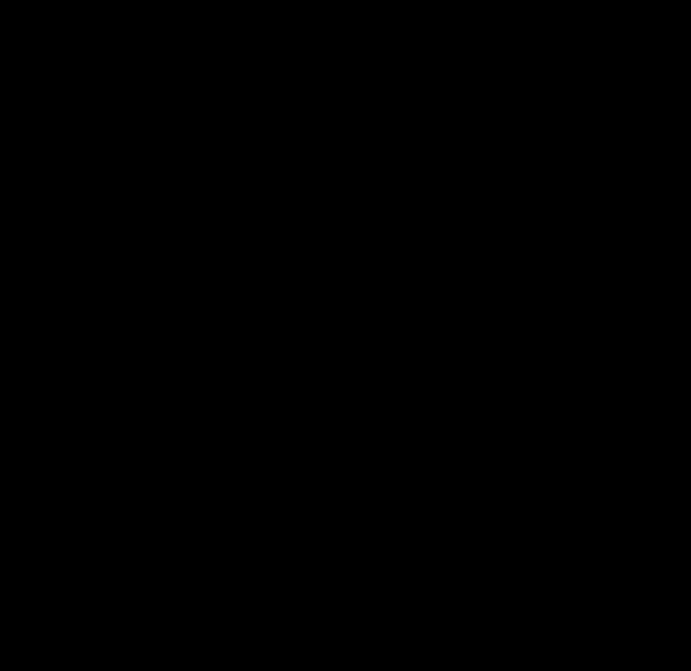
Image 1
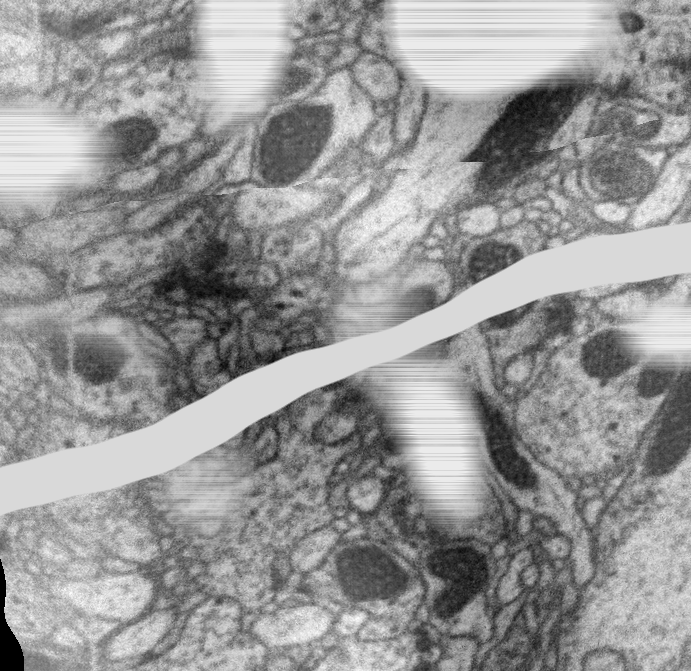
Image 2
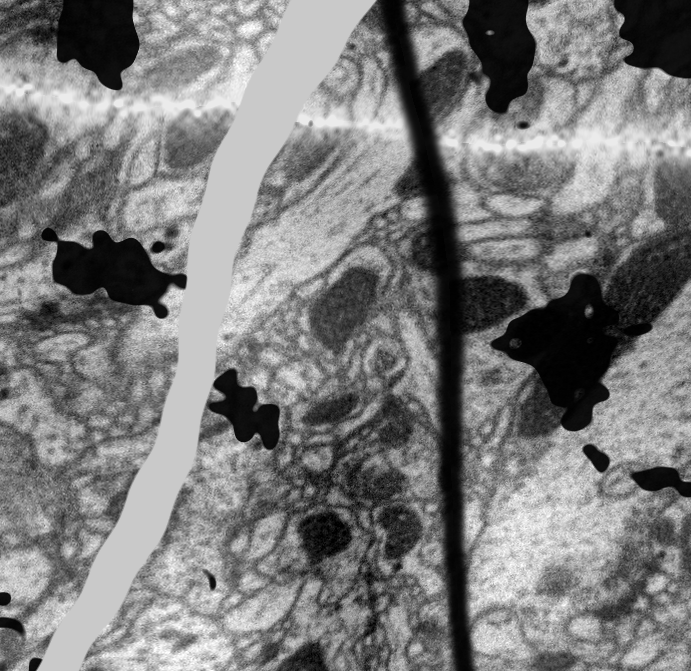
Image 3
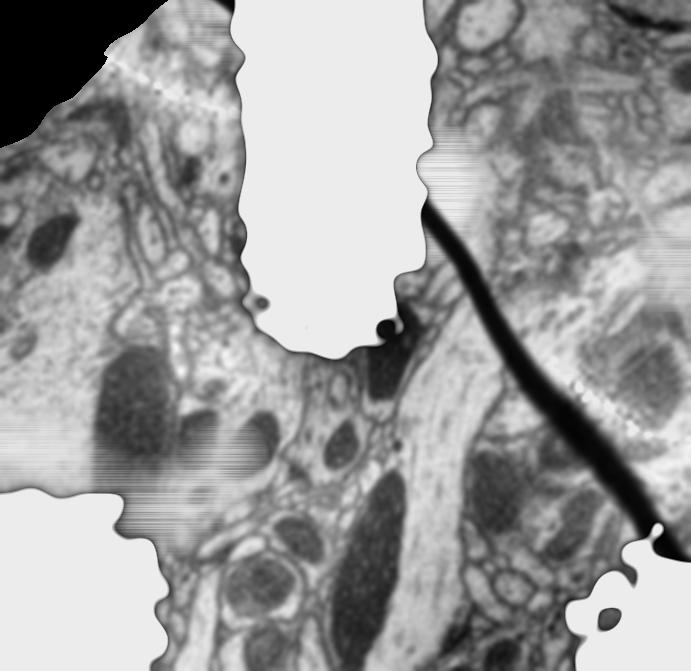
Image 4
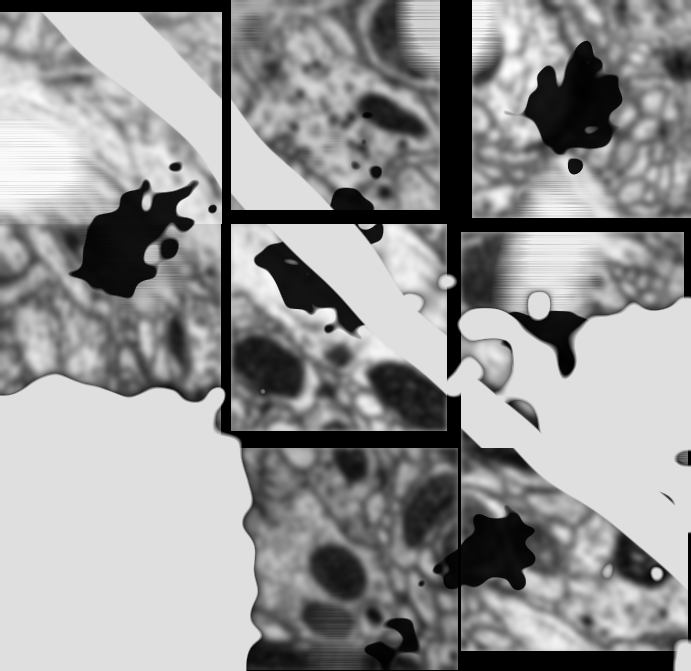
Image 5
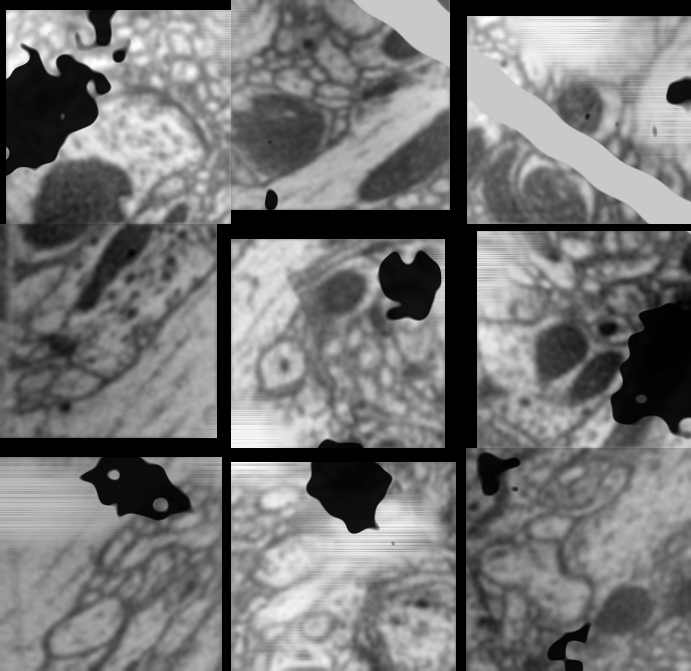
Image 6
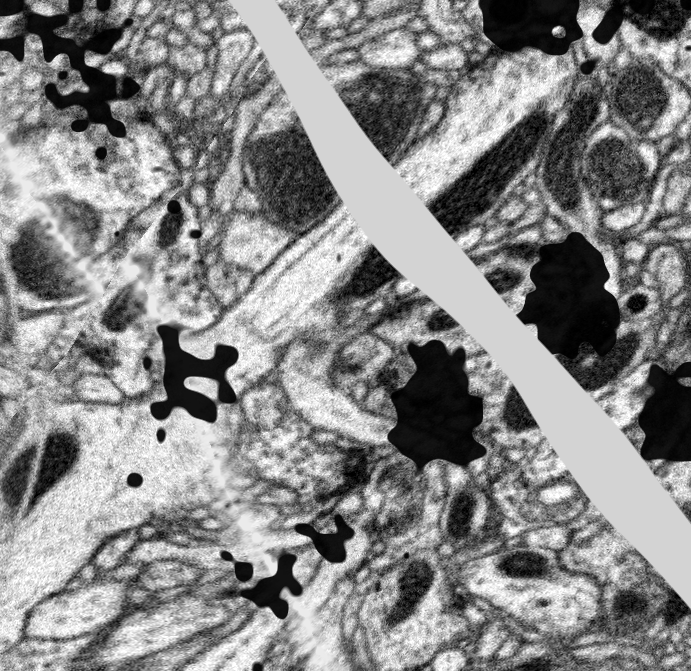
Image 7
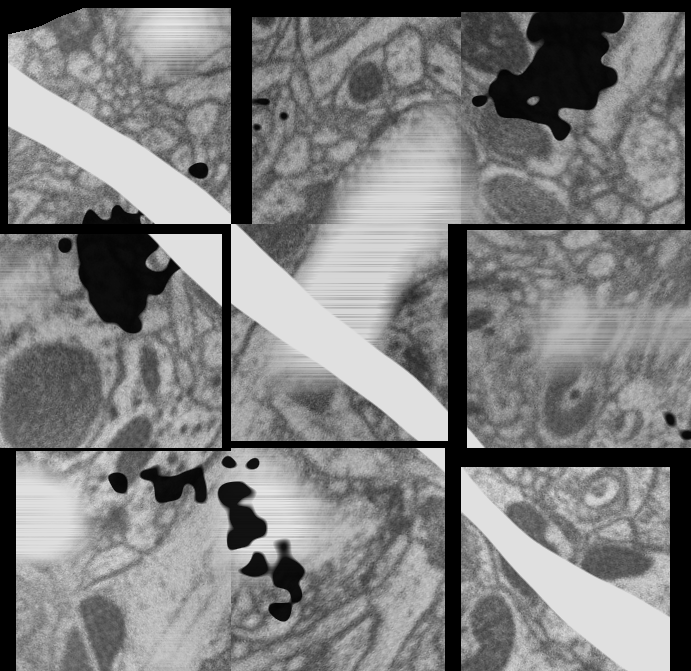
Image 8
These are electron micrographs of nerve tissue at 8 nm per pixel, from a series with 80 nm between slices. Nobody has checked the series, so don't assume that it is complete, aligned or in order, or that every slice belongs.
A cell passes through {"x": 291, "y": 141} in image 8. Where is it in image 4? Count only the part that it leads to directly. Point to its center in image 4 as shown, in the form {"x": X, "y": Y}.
{"x": 520, "y": 560}

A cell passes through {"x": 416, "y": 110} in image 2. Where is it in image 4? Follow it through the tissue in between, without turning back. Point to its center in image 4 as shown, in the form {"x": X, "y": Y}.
{"x": 476, "y": 584}

